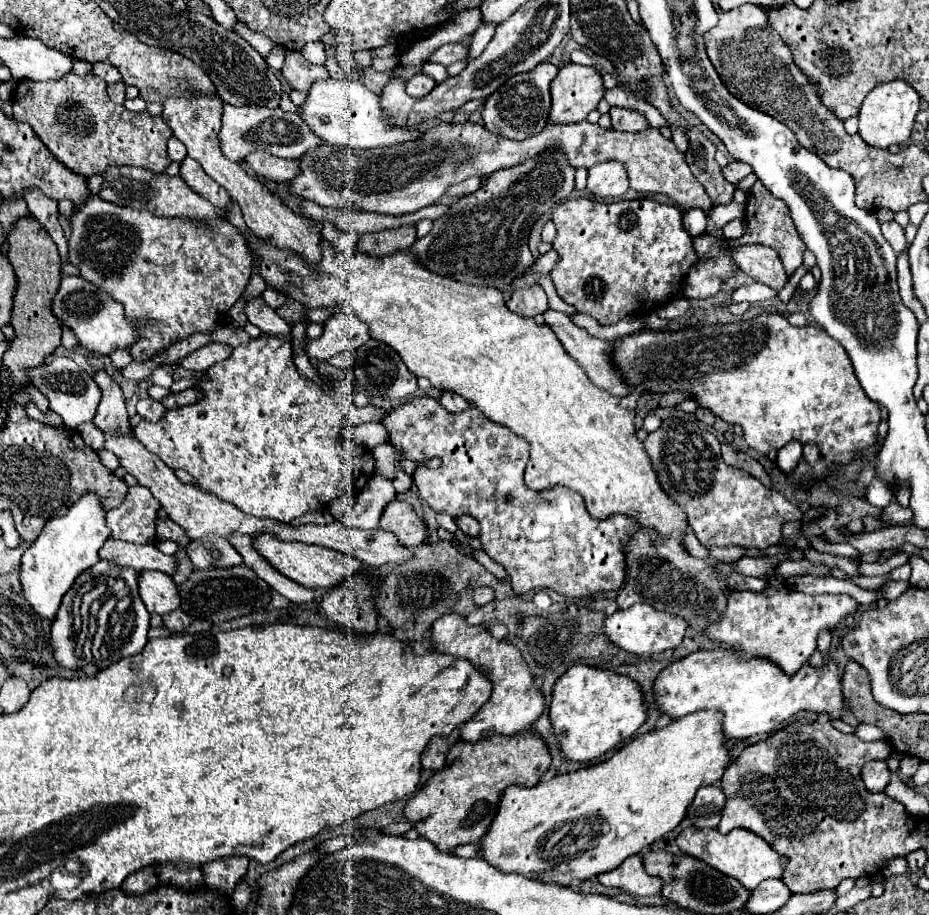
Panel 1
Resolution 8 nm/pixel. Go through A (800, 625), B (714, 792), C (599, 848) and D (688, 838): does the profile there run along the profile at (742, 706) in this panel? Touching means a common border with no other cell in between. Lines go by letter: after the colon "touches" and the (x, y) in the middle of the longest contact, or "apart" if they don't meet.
A: touches (766, 657)
B: apart
C: touches (704, 710)
D: apart

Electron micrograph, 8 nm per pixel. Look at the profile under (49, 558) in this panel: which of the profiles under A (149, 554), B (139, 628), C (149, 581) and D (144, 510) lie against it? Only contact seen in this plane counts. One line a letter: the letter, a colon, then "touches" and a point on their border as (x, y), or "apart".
A: touches (101, 547)
B: touches (71, 587)
C: apart
D: touches (106, 523)

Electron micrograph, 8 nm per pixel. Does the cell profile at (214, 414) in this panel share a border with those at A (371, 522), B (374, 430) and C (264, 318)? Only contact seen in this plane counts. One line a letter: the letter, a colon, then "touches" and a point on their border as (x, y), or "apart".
A: touches (365, 485)
B: touches (357, 443)
C: touches (271, 334)

